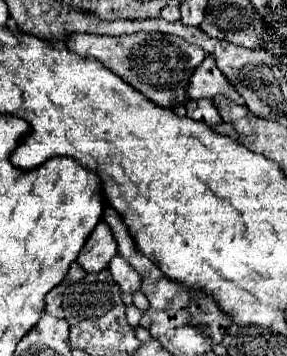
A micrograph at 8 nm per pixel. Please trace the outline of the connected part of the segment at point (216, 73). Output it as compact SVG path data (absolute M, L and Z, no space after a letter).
M206 56L206 60L194 70L192 80L188 82L188 98L190 100L200 100L200 98L216 98L216 96L226 96L234 100L236 104L244 104L242 96L224 80L224 74L216 68L214 60Z

